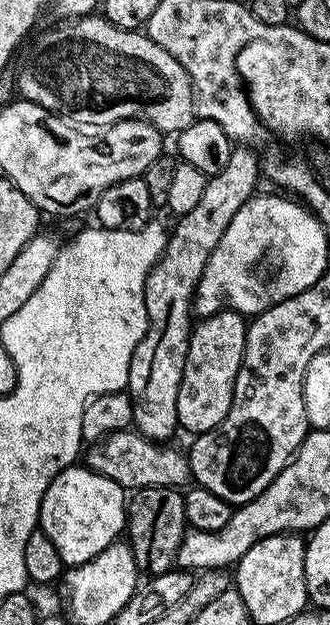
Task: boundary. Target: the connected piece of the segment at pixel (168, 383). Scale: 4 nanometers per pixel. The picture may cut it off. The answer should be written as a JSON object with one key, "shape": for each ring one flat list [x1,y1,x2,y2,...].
{"shape":[[246,146,236,147,225,170,208,179,205,195,197,201,197,206,174,221,175,229,170,229,165,250,147,276,147,329,141,342,137,342,137,350,133,350,125,389,131,399,134,431,140,432,146,440,170,441,170,436,179,428,177,390,181,390,191,341,195,287,205,270,205,262,209,262,209,254,213,254,221,234,225,234,225,226,233,222,233,214,245,206,247,199,256,195,259,180,258,155]]}

